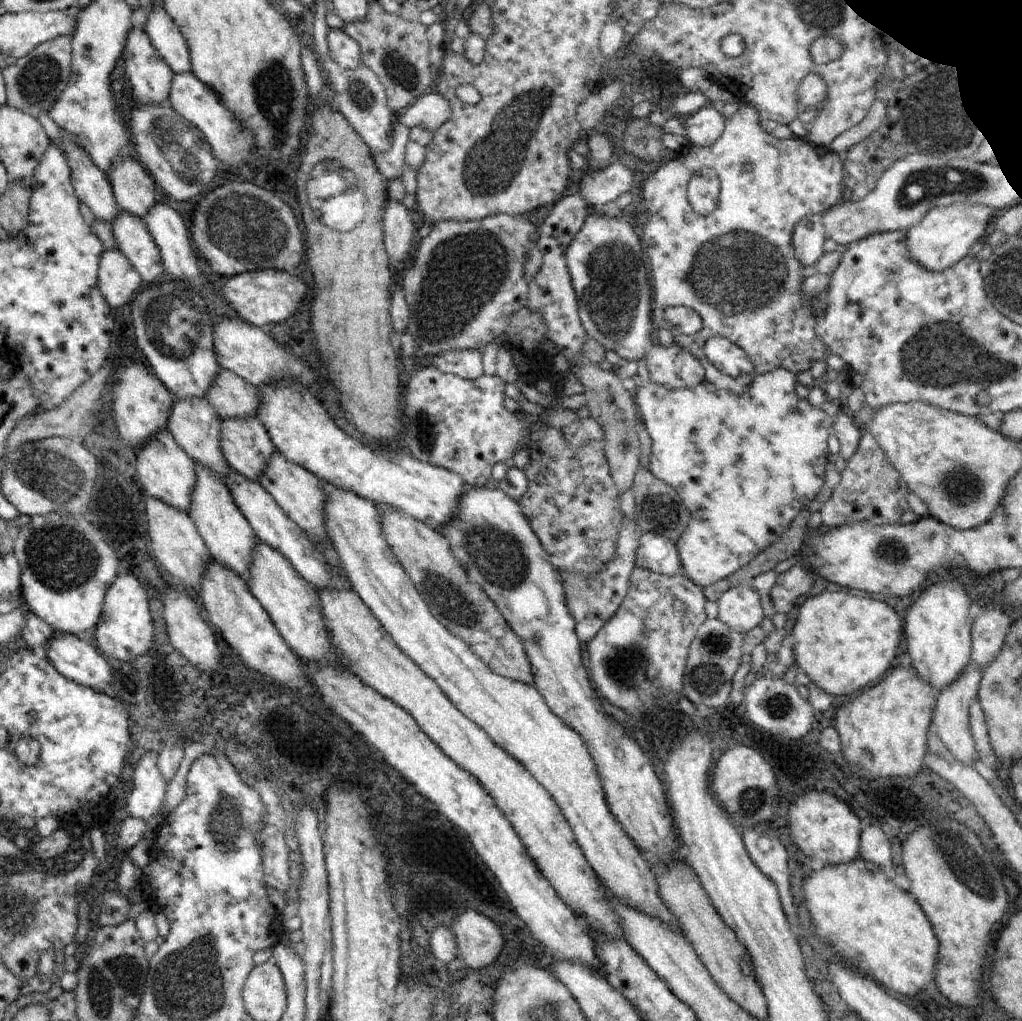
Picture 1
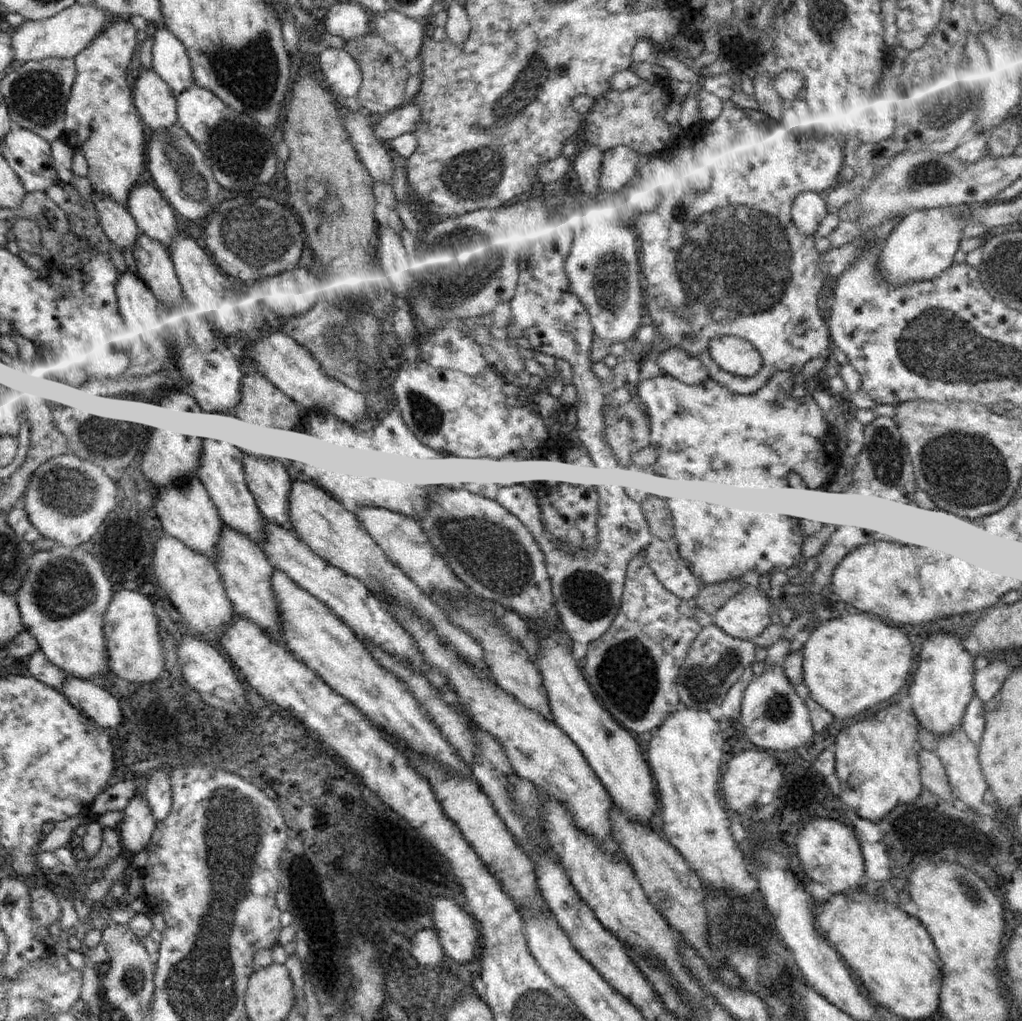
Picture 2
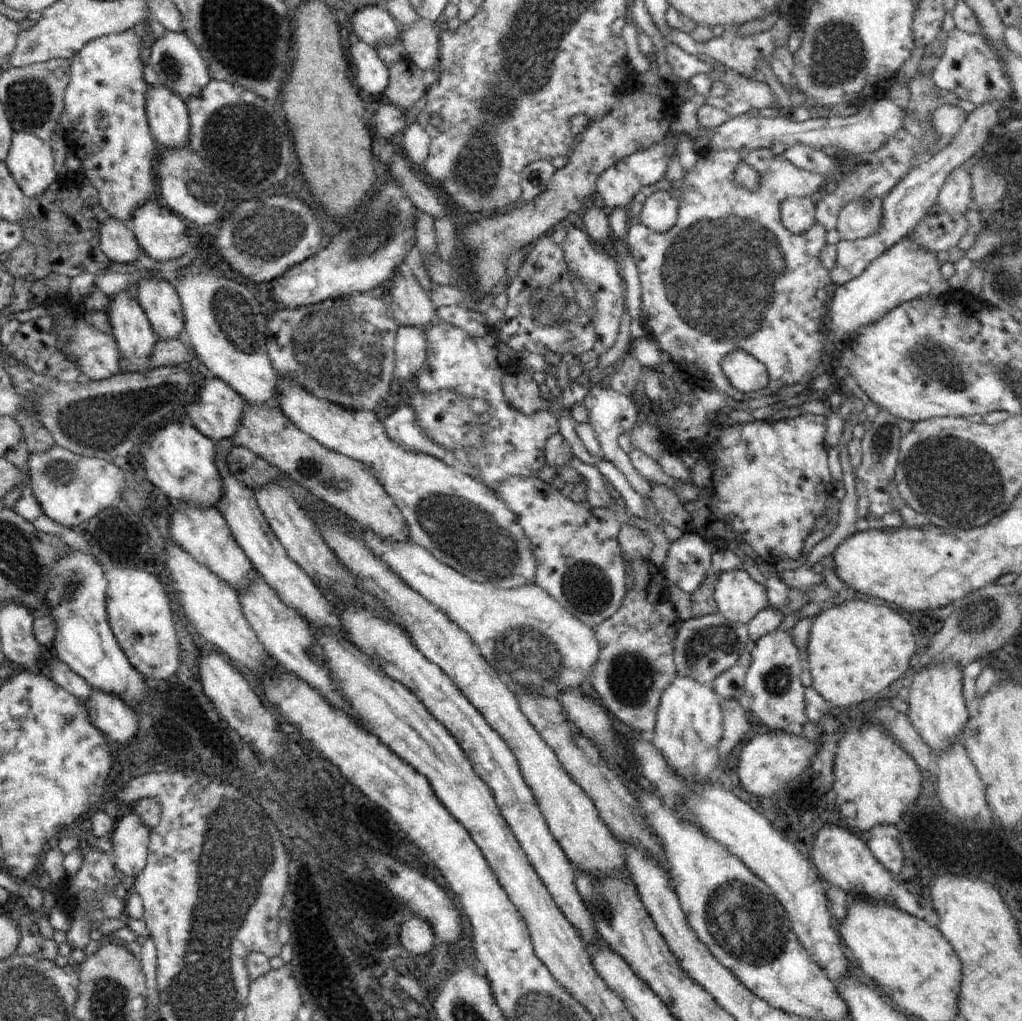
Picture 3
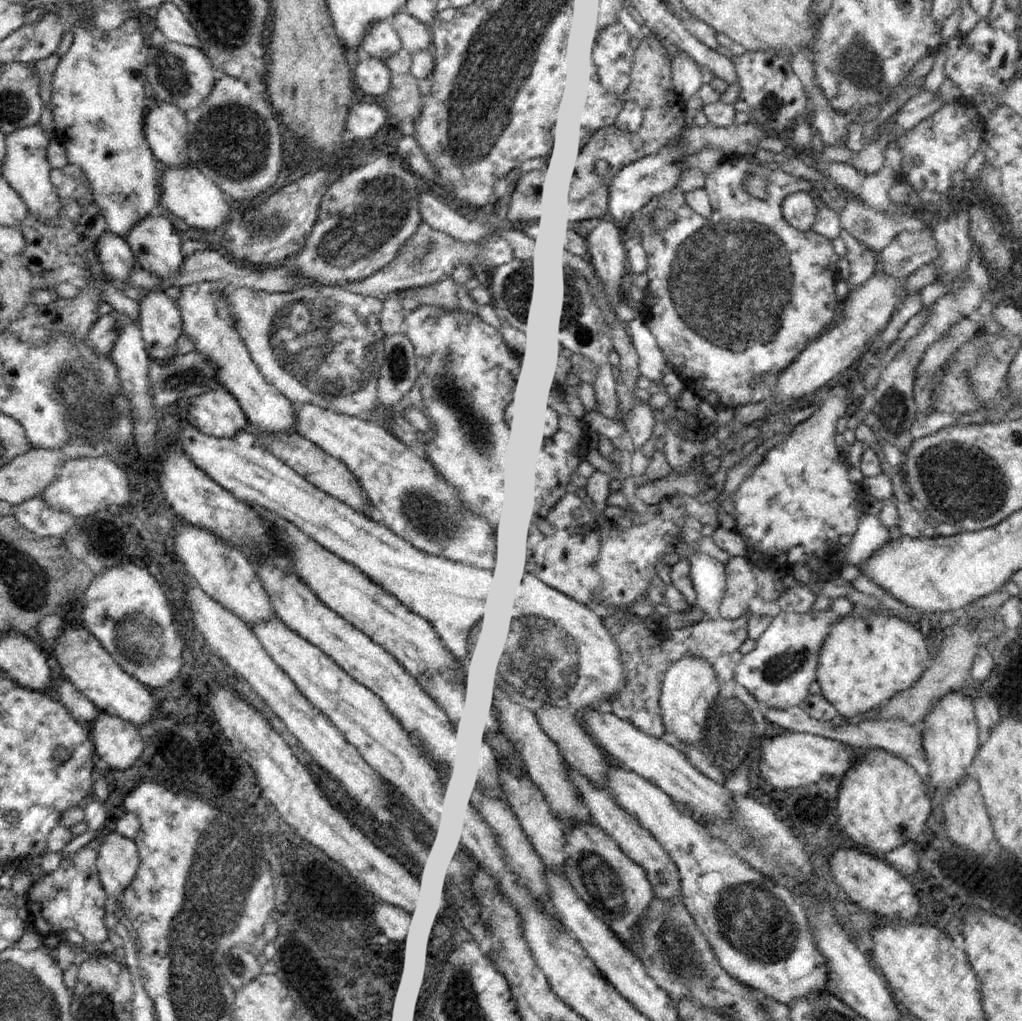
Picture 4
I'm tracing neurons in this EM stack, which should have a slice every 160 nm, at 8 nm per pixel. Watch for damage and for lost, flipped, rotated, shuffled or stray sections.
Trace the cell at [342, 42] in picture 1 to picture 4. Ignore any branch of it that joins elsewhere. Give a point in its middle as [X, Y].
[373, 77]

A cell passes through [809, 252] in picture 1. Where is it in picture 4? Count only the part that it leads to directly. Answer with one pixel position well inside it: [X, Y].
[799, 210]

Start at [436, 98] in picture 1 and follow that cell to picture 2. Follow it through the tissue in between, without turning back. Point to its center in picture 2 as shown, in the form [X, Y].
[405, 120]

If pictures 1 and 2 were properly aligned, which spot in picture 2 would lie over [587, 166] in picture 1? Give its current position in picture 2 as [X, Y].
[581, 154]

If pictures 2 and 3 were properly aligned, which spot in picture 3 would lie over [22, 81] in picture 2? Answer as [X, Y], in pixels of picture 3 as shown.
[20, 75]

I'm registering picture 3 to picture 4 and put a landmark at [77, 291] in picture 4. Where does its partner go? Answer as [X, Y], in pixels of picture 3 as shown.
[89, 293]

